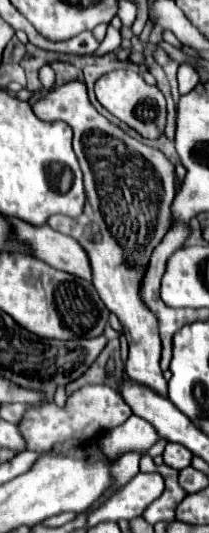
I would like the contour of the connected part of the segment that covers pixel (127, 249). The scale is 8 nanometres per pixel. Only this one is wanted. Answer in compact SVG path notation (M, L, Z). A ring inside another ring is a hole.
M79 81L43 93L43 97L35 101L33 111L43 121L63 121L73 129L73 151L83 171L87 195L85 209L77 219L51 215L47 225L77 239L77 243L85 247L93 271L91 283L105 307L119 317L129 343L129 357L125 361L127 377L167 397L167 381L159 367L161 341L157 335L157 319L143 305L139 285L153 249L169 231L171 201L175 197L175 167L161 151L139 143L99 115L87 97L87 87Z

